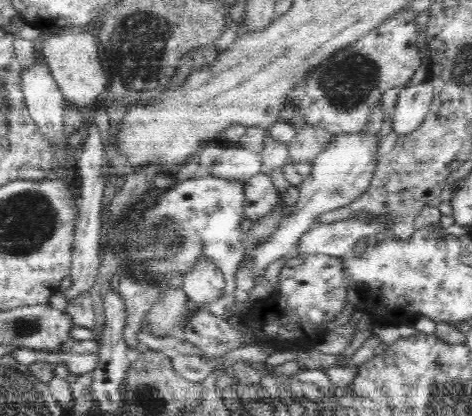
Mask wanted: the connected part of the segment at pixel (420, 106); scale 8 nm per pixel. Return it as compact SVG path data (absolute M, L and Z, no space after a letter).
M428 78L413 87L401 89L392 118L392 130L397 136L414 132L424 122L433 99L433 85Z

